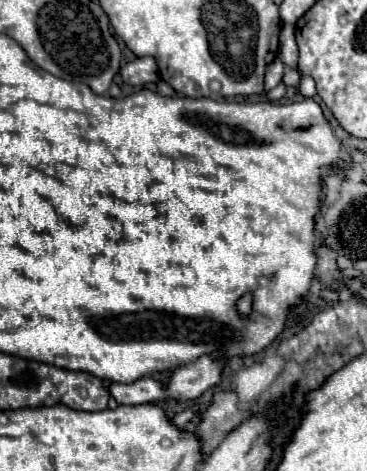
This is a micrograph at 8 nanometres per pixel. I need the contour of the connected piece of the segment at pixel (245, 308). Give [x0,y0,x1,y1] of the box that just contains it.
[237,292,253,318]

